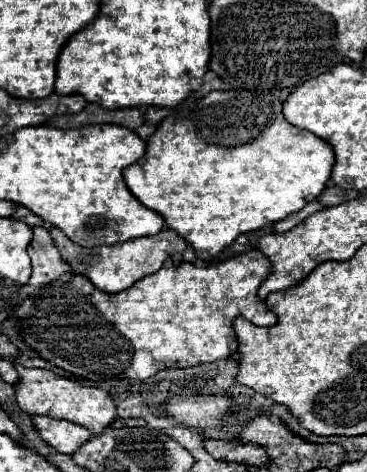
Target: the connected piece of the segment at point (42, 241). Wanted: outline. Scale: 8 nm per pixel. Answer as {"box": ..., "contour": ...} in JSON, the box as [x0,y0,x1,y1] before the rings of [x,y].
{"box":[28,224,70,288],"contour":[[[48,224],[34,228],[34,238],[28,246],[28,254],[32,260],[32,276],[28,284],[34,288],[50,284],[62,274],[70,272],[68,262],[60,256],[60,252],[54,246]]]}

